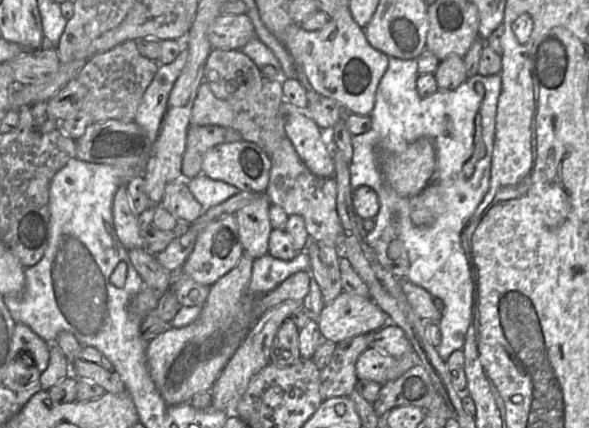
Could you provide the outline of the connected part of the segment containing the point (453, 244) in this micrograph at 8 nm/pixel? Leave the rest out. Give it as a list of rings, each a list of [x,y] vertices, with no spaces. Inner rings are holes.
[[[389,57],[389,65],[388,68],[381,78],[379,85],[376,90],[375,94],[375,103],[373,110],[370,113],[370,119],[372,122],[371,129],[365,133],[358,134],[358,135],[353,135],[352,136],[352,148],[353,148],[353,155],[352,155],[352,160],[349,164],[349,170],[350,170],[350,184],[351,184],[351,189],[352,191],[356,190],[358,187],[362,185],[366,185],[371,187],[378,196],[378,201],[379,201],[379,211],[377,215],[374,218],[375,226],[373,230],[369,233],[365,232],[363,229],[362,223],[363,219],[360,218],[358,215],[356,215],[356,227],[358,229],[359,234],[361,237],[365,237],[365,243],[367,243],[369,246],[371,244],[374,244],[382,235],[384,230],[388,226],[392,226],[392,228],[395,229],[396,233],[398,234],[399,238],[401,239],[406,252],[408,254],[408,258],[410,261],[410,267],[409,271],[407,273],[407,276],[403,279],[407,279],[410,282],[424,288],[427,290],[432,296],[438,297],[441,300],[443,300],[445,304],[444,311],[441,313],[441,319],[438,322],[438,327],[441,332],[441,342],[438,347],[436,347],[436,351],[438,352],[439,356],[441,359],[445,362],[447,362],[449,356],[451,353],[455,350],[462,349],[465,341],[465,336],[469,327],[469,324],[472,319],[472,314],[473,314],[473,307],[474,307],[474,281],[473,281],[473,274],[472,274],[472,269],[470,266],[470,258],[467,255],[467,251],[464,247],[464,242],[463,242],[463,230],[468,224],[468,222],[472,219],[476,209],[482,202],[484,196],[489,190],[490,186],[490,176],[491,176],[491,161],[492,161],[492,154],[493,154],[493,148],[494,148],[494,140],[495,140],[495,128],[496,128],[496,113],[497,113],[497,104],[498,104],[498,99],[501,93],[502,89],[502,78],[500,73],[499,74],[494,74],[490,76],[482,76],[480,74],[476,74],[471,78],[466,79],[460,86],[457,88],[450,90],[450,91],[442,91],[442,90],[437,90],[434,94],[427,98],[421,98],[418,95],[417,92],[417,78],[419,76],[419,71],[418,71],[418,59],[399,59],[396,57]],[[422,137],[430,138],[435,146],[436,150],[436,169],[434,172],[434,178],[432,181],[423,189],[421,193],[419,193],[416,196],[420,196],[420,201],[423,201],[423,204],[425,207],[429,208],[433,214],[434,214],[434,221],[431,225],[426,226],[426,227],[420,227],[416,226],[410,217],[411,214],[411,197],[400,197],[396,194],[396,192],[385,182],[381,169],[380,169],[380,163],[379,163],[379,157],[382,154],[398,154],[403,152],[407,146]],[[466,163],[469,163],[469,166],[473,166],[473,174],[470,177],[465,177],[463,173],[463,167]]]

